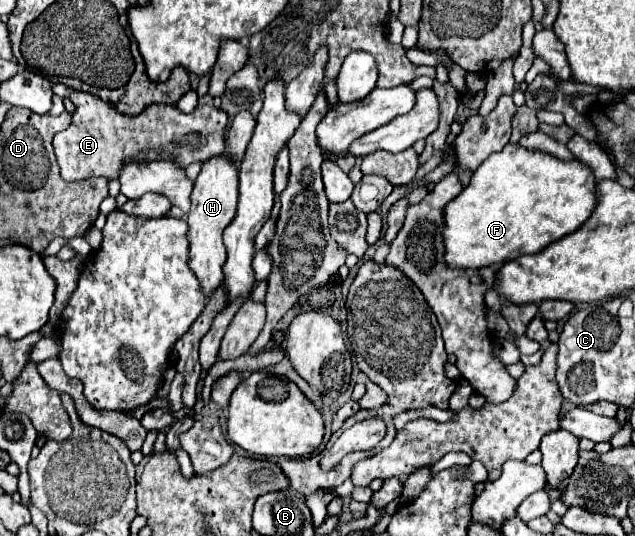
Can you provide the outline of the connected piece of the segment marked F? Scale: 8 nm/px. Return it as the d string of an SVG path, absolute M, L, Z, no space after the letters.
M507 144L501 152L491 154L471 176L471 182L467 184L467 188L463 188L463 192L459 196L455 196L447 206L445 206L445 226L443 226L443 248L445 248L445 264L449 268L483 268L483 266L493 266L493 264L503 264L519 254L535 254L539 250L543 250L545 246L549 246L551 242L575 232L593 212L595 208L595 176L591 172L591 168L587 168L585 164L581 164L579 160L571 160L571 162L563 162L555 156L543 154L543 152L533 152L527 150L519 144Z

